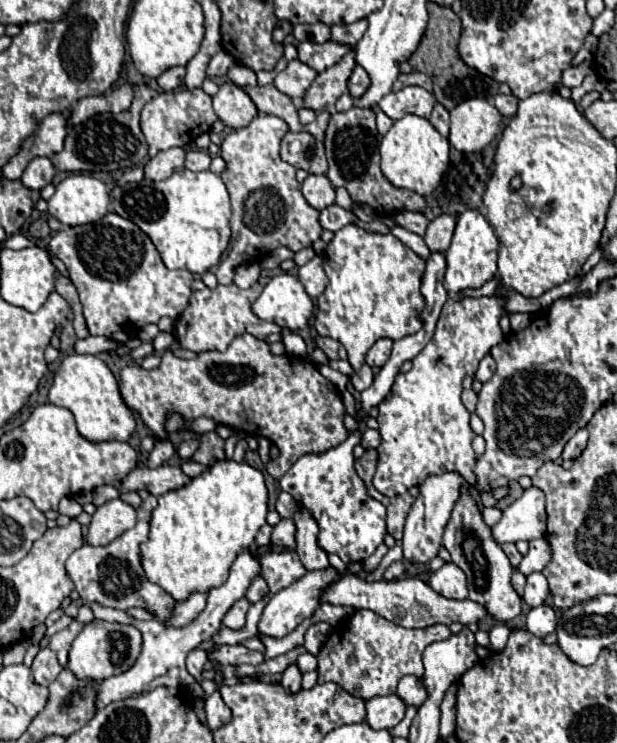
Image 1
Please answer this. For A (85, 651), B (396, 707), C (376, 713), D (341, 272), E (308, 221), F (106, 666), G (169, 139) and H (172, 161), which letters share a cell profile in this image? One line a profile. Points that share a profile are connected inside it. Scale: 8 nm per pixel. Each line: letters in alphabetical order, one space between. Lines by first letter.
A F
B C
D
E
G
H

